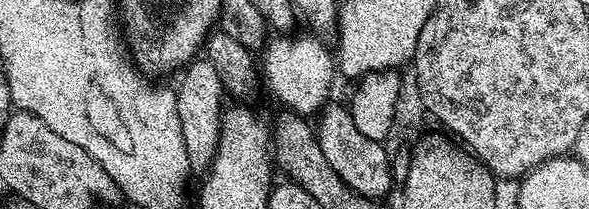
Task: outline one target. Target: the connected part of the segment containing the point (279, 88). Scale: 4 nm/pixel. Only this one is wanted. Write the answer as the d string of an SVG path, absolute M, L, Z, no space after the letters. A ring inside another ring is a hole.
M275 36L275 39L267 46L263 54L263 70L261 66L261 78L267 81L271 94L288 111L304 116L316 113L328 101L331 92L331 78L337 72L333 54L326 50L315 38L291 38L295 36Z

